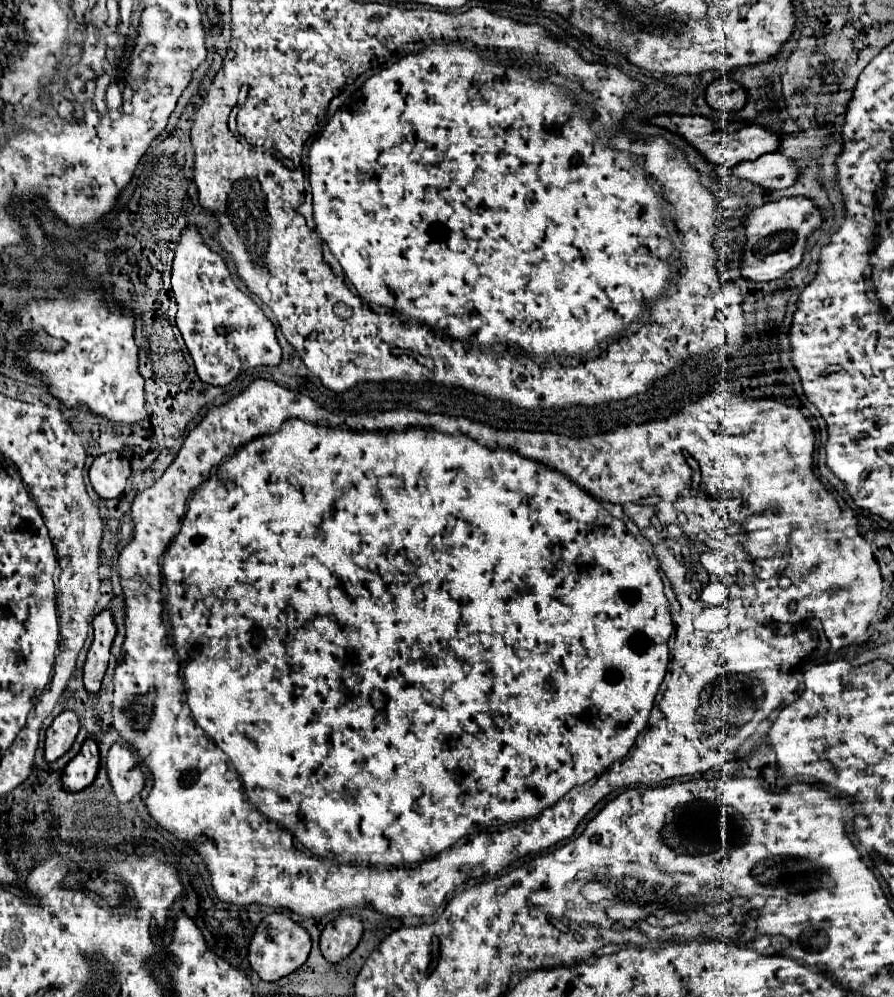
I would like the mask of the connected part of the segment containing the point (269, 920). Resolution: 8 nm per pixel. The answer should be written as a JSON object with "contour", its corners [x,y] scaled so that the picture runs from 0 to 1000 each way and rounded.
{"contour":[[[308,914],[308,916],[301,916],[287,928],[283,944],[279,948],[279,966],[294,984],[310,984],[310,982],[328,976],[330,972],[334,972],[343,964],[346,954],[348,954],[346,936],[334,926],[330,926],[321,916]]]}

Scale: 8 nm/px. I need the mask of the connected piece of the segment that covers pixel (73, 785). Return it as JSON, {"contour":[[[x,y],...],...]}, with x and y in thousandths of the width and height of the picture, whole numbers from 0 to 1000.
{"contour":[[[100,739],[91,753],[75,765],[70,771],[70,789],[75,793],[88,793],[97,789],[102,783],[106,783],[106,777],[111,773],[111,749],[109,745]]]}

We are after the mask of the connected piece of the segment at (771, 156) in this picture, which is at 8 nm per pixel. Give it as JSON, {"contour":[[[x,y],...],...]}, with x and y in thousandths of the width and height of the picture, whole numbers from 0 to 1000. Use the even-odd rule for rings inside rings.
{"contour":[[[867,151],[867,153],[856,153],[845,161],[827,163],[818,172],[813,172],[811,168],[804,168],[802,176],[809,180],[813,180],[815,176],[824,176],[858,190],[880,190],[891,184],[894,168],[887,159]]]}

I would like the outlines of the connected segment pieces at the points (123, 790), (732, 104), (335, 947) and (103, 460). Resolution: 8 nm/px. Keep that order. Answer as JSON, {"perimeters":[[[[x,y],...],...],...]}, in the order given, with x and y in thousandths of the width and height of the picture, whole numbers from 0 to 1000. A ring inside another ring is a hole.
{"perimeters":[[[[131,743],[120,757],[120,777],[126,787],[126,795],[135,805],[147,803],[162,789],[162,777],[153,767],[147,751]]],[[[800,79],[791,87],[791,103],[806,111],[827,111],[836,101],[836,91],[822,79]]],[[[379,918],[366,926],[359,936],[359,956],[368,966],[386,962],[402,946],[406,938],[406,926],[397,918]]],[[[133,454],[111,456],[100,470],[102,486],[113,501],[133,498],[140,490],[140,482],[144,476],[147,476],[147,464]]]]}

